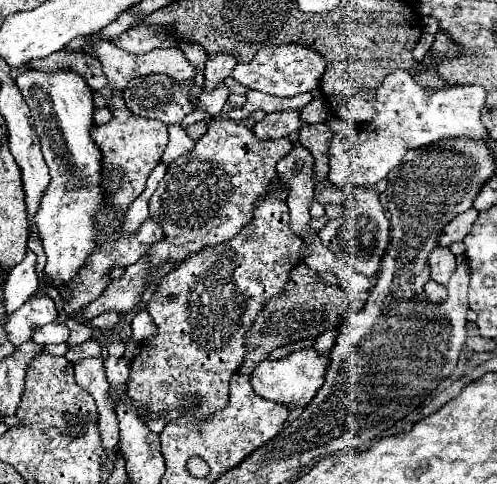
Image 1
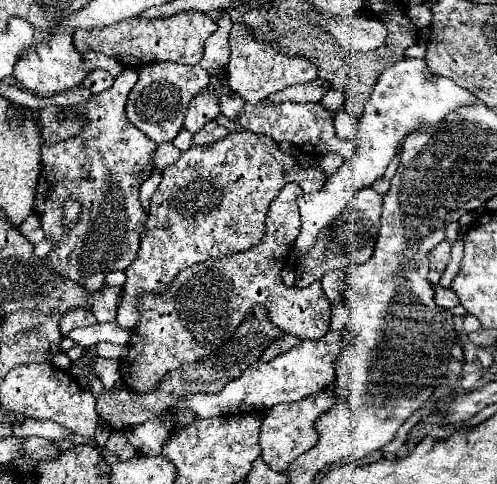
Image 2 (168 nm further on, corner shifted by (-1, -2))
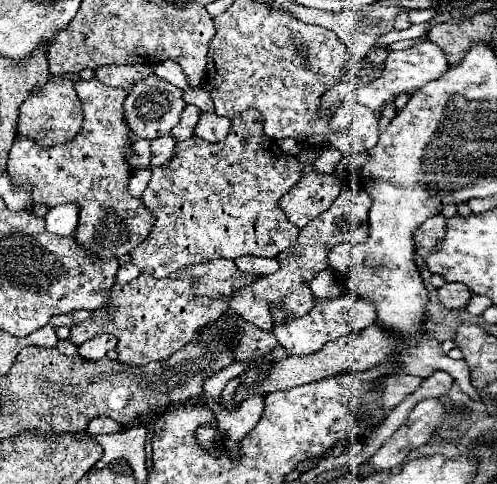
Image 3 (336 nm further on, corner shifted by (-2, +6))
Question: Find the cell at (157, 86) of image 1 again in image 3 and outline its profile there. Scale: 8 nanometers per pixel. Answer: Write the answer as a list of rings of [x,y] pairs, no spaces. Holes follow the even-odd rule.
[[[152,74],[144,84],[138,84],[132,88],[132,92],[124,100],[124,120],[128,124],[128,136],[132,142],[140,138],[160,138],[174,128],[174,124],[180,120],[180,112],[186,108],[186,102],[182,98],[182,90],[174,84],[168,84],[160,80],[156,74]]]

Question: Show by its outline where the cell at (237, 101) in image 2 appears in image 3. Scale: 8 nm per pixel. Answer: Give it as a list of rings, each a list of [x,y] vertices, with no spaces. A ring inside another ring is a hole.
[[[174,60],[158,62],[158,64],[154,66],[154,74],[158,74],[158,78],[168,80],[170,84],[178,86],[180,90],[184,90],[184,88],[188,88],[188,86],[190,86],[190,84],[188,84],[188,80],[186,80],[186,76],[184,76],[184,72],[182,72],[182,68],[180,68]]]

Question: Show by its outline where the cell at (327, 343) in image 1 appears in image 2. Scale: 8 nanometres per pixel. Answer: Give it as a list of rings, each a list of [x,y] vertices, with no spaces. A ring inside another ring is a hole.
[[[339,304],[339,306],[331,306],[331,322],[329,322],[329,330],[341,330],[345,326],[349,318],[347,306]]]

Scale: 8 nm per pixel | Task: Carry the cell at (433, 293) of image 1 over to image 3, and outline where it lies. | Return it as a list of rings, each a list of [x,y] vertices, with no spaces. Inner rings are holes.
[[[444,284],[438,288],[438,298],[446,308],[466,308],[472,296],[464,284]]]

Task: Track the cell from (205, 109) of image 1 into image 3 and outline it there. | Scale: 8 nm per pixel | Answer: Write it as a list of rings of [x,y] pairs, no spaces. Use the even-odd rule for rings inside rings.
[[[162,136],[152,140],[152,168],[160,166],[164,160],[168,160],[168,156],[172,156],[176,146],[176,140],[172,140],[172,136]]]

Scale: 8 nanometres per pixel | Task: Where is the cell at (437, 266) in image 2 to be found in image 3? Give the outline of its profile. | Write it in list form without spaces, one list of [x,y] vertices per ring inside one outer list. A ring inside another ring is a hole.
[[[436,214],[418,226],[418,230],[414,232],[414,240],[420,256],[426,256],[432,244],[436,244],[440,236],[444,236],[444,228],[446,228],[446,218],[442,214]]]

